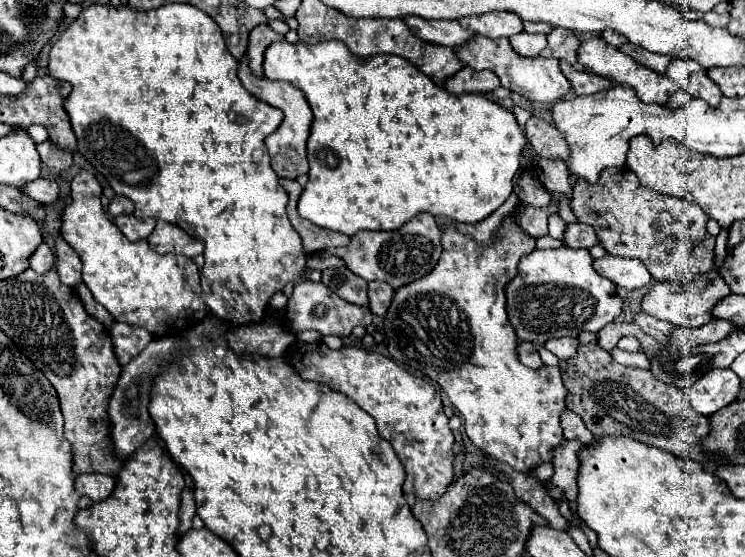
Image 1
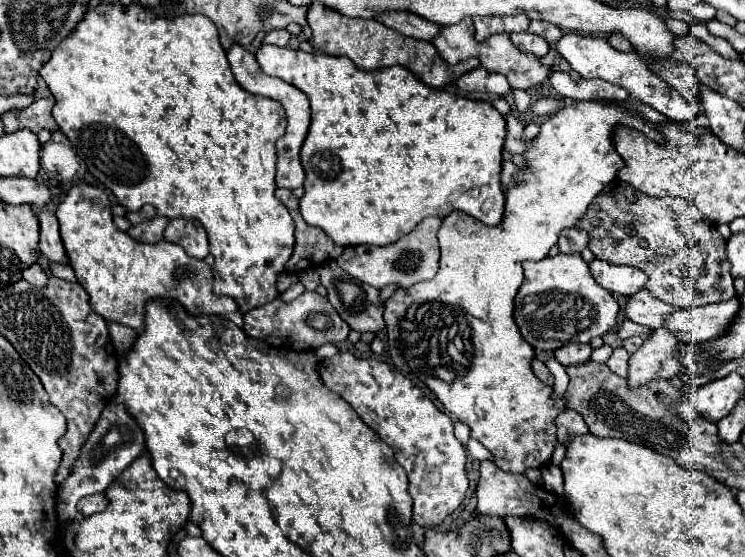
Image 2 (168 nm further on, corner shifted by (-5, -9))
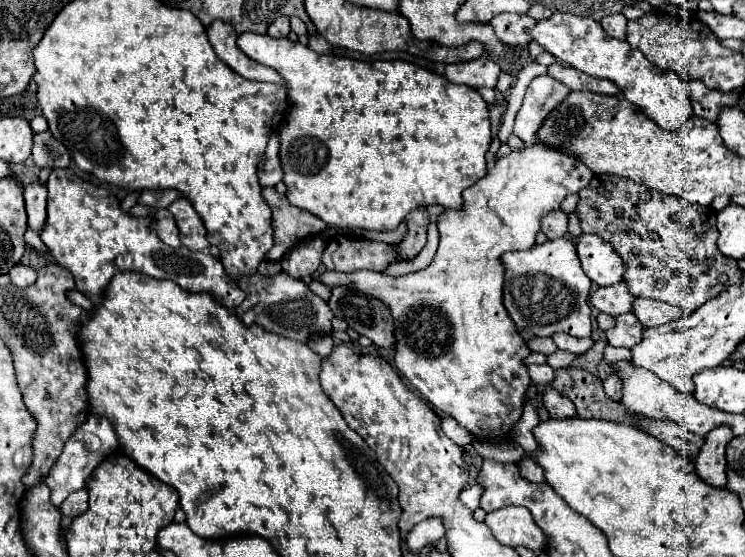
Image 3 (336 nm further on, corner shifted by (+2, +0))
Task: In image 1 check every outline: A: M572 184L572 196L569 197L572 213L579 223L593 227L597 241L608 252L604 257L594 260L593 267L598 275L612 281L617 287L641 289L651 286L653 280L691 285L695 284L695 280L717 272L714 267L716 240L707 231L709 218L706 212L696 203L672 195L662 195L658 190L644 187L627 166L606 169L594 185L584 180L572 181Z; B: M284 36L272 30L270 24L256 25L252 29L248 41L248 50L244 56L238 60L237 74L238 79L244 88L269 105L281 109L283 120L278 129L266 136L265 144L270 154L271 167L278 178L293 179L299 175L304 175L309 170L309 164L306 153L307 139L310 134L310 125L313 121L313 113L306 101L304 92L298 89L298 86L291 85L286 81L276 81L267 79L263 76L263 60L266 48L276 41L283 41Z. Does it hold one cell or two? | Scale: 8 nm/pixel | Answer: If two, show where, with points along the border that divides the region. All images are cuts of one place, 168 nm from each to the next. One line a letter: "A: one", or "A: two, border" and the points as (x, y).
A: two, border (608, 254), (638, 259), (653, 279)
B: two, border (245, 53), (250, 69), (255, 74), (262, 76)

